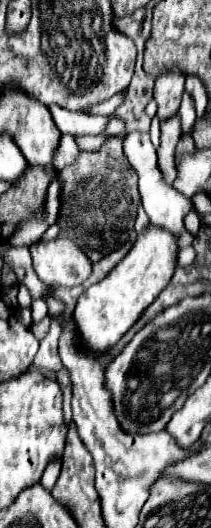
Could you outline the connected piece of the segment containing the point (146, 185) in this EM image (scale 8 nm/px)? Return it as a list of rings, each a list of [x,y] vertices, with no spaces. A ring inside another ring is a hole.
[[[128,133],[124,137],[124,153],[130,161],[130,165],[136,169],[140,181],[140,195],[142,195],[142,207],[144,211],[148,213],[152,225],[168,231],[170,235],[174,235],[176,239],[176,245],[178,249],[184,249],[184,247],[190,247],[192,241],[194,241],[194,235],[186,229],[184,225],[184,217],[193,209],[193,203],[191,199],[188,199],[180,193],[180,191],[174,191],[174,187],[168,187],[162,179],[162,173],[158,169],[158,163],[156,163],[156,149],[150,141],[150,135],[148,133]]]

